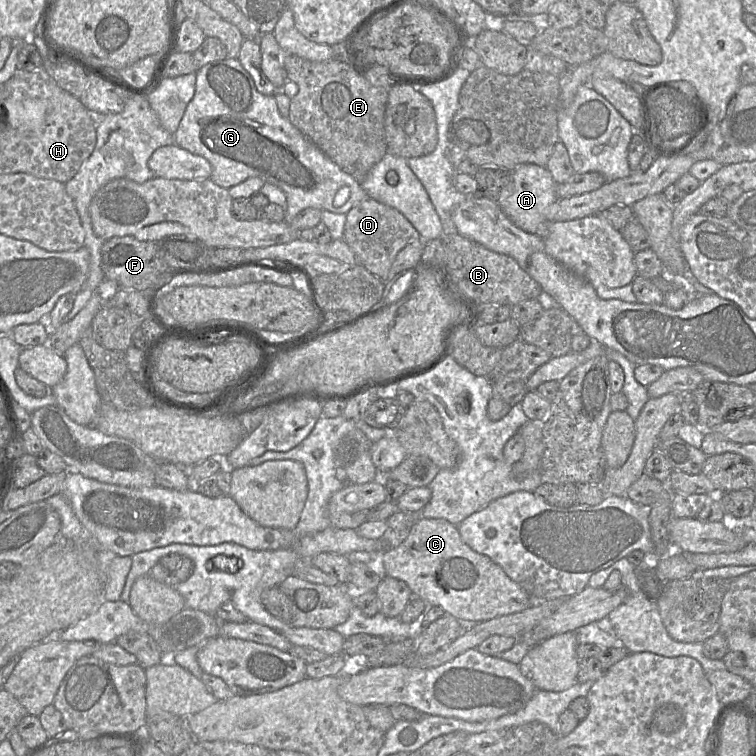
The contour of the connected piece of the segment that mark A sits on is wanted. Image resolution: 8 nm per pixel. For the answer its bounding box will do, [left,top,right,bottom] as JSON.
[500,164,559,235]

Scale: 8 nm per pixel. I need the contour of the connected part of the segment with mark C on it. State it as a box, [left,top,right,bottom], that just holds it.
[378,514,534,622]

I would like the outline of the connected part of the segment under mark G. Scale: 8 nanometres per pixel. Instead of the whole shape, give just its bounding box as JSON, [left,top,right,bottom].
[174,58,368,219]

